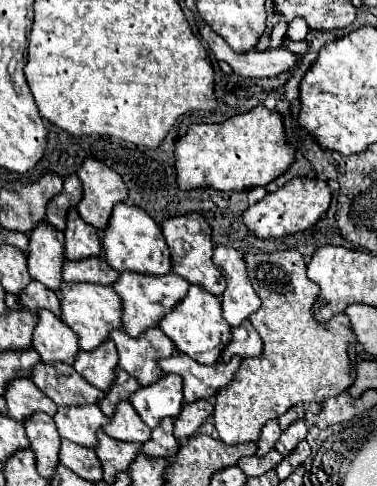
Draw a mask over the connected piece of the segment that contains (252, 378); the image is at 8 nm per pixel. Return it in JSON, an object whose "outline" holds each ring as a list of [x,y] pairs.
{"outline":[[[286,249],[276,253],[246,253],[244,263],[248,269],[248,277],[254,285],[256,295],[260,295],[260,309],[250,315],[252,327],[264,341],[264,349],[260,357],[244,357],[238,371],[234,373],[232,383],[218,389],[214,401],[214,427],[218,437],[228,445],[238,445],[244,441],[256,441],[260,429],[266,421],[278,419],[288,407],[306,401],[326,401],[328,397],[336,397],[346,391],[356,379],[356,353],[358,343],[350,329],[350,321],[344,313],[332,317],[328,323],[318,323],[310,309],[318,295],[318,285],[306,275],[306,261],[298,249]]]}

